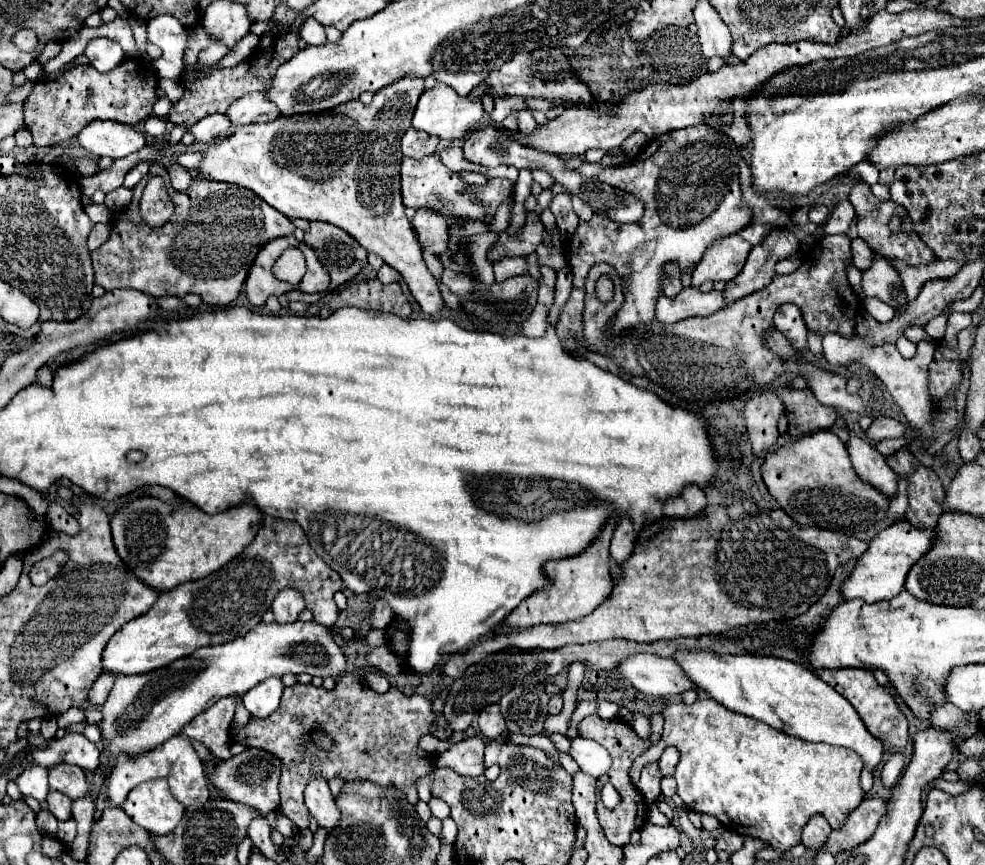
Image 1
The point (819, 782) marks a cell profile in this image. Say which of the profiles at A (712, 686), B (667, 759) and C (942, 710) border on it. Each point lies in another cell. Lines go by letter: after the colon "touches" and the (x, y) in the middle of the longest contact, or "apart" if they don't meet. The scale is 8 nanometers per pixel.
A: touches (785, 731)
B: touches (679, 755)
C: apart

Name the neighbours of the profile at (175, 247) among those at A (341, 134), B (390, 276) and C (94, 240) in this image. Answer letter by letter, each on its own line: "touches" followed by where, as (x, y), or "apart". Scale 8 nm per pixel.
A: touches (246, 189)
B: apart
C: touches (107, 239)

